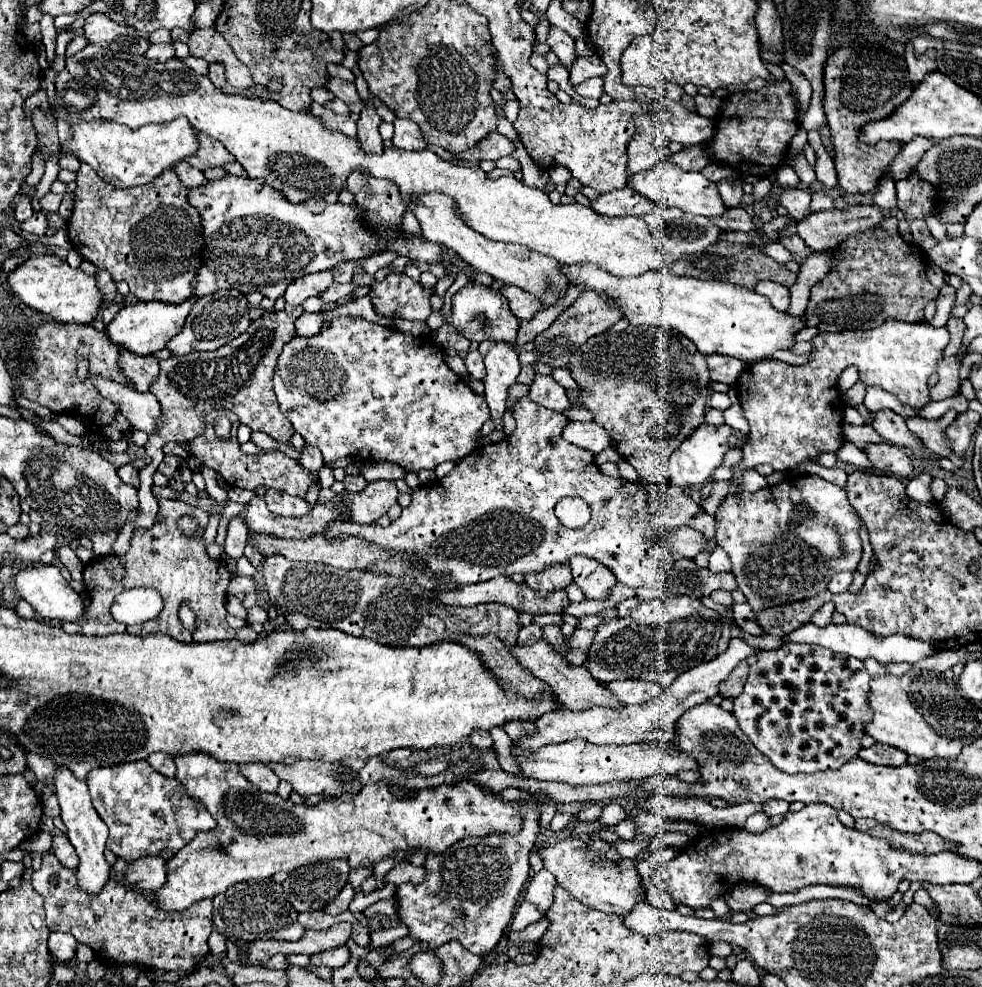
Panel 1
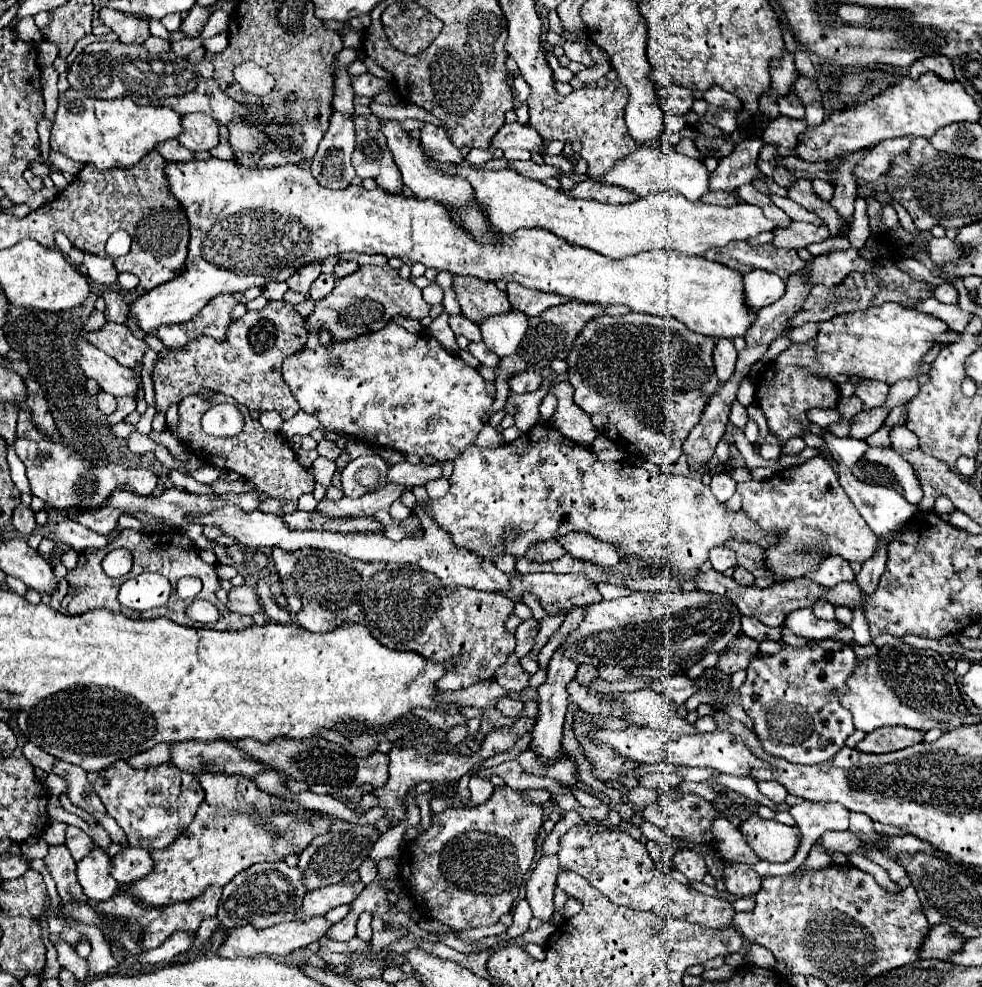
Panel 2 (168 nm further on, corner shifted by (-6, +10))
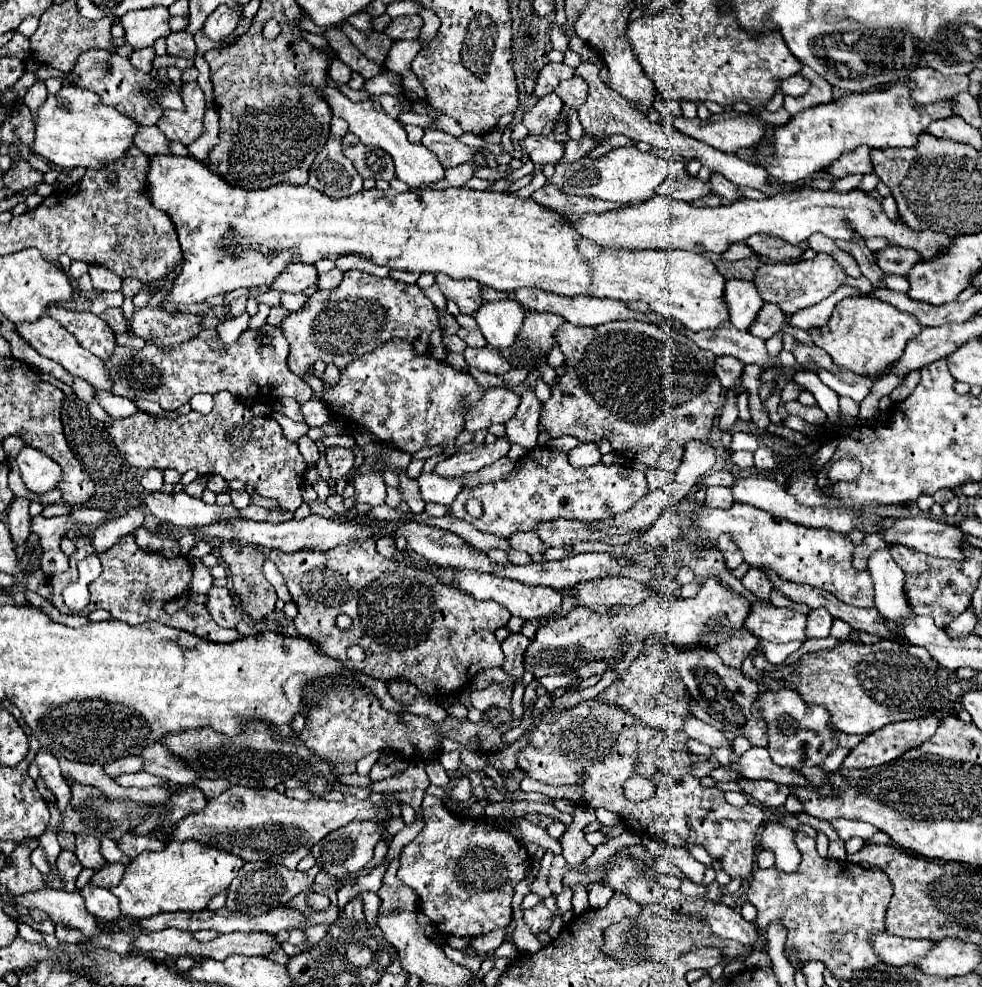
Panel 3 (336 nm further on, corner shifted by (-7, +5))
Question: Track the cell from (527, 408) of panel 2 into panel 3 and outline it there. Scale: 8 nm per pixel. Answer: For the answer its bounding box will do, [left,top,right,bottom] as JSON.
[464,388,520,432]

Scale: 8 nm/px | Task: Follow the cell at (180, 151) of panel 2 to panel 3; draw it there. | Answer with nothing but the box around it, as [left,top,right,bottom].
[134,126,170,156]

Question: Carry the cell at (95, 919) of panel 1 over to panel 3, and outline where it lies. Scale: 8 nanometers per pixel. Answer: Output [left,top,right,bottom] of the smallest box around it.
[56,852,82,892]

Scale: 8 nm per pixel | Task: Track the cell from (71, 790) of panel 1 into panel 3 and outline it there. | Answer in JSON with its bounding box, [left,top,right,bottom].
[82,884,120,924]

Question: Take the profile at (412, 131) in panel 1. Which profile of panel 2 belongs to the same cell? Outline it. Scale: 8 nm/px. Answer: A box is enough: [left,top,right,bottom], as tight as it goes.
[419,123,469,163]

